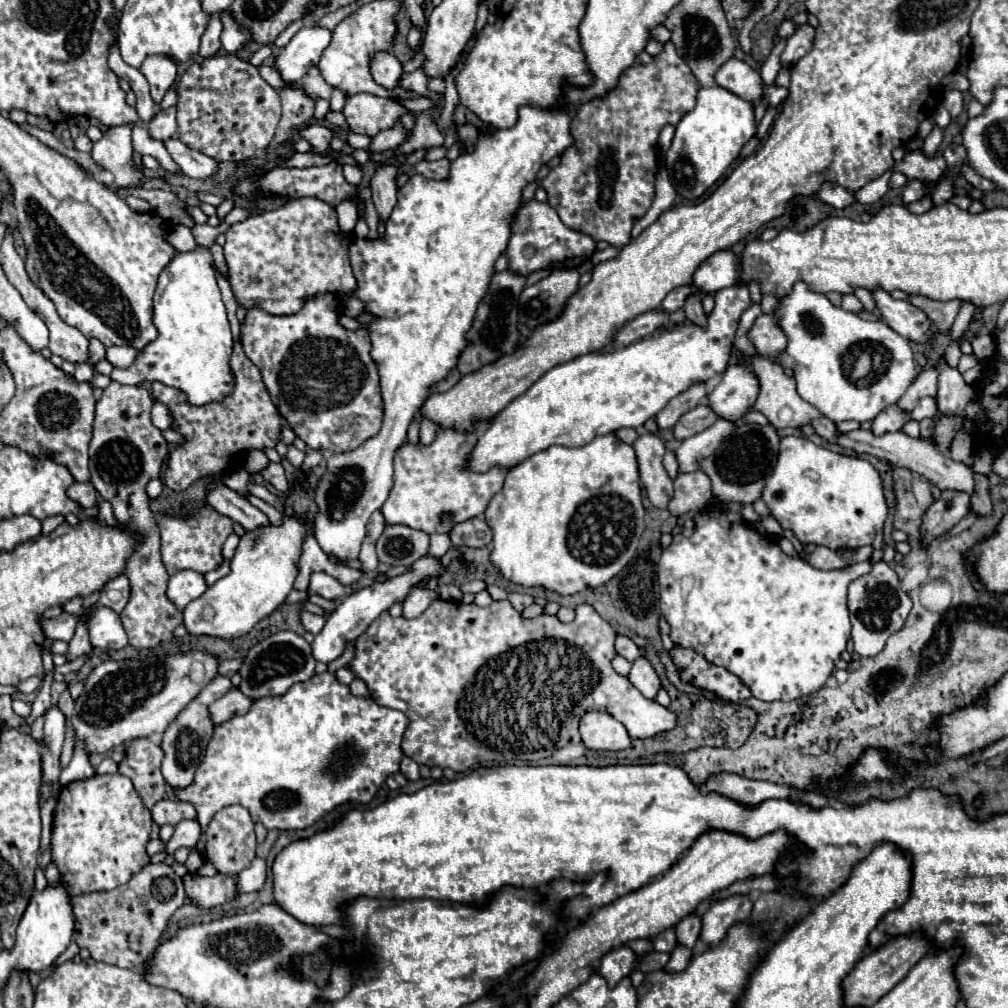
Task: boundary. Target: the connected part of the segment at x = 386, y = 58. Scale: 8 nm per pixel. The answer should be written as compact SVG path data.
M377 51L369 57L369 63L371 63L371 75L379 85L387 89L397 87L399 77L403 75L403 69L393 55L389 55L387 51Z

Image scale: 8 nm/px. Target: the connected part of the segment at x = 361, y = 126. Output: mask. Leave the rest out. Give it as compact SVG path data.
M359 93L347 99L343 115L353 133L375 137L379 131L385 131L397 125L401 117L407 115L407 109L391 97L381 99L375 95Z

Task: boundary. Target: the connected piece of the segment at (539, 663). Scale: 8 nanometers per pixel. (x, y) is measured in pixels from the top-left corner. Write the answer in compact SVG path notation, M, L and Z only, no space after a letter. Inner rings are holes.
M435 599L417 619L393 619L387 611L381 613L363 637L357 639L357 655L349 667L367 683L371 695L375 695L375 703L399 709L409 717L409 727L403 737L405 755L411 755L411 759L427 767L437 765L441 769L451 767L453 771L467 771L479 763L491 761L491 755L479 751L479 747L491 749L503 763L551 757L553 751L579 743L579 719L593 709L613 715L625 725L633 739L647 739L661 731L669 731L675 725L675 715L667 707L645 699L627 677L613 671L611 659L617 655L613 647L613 627L601 619L591 605L579 605L577 613L575 621L561 623L557 615L547 613L525 619L507 599L493 601L489 607Z

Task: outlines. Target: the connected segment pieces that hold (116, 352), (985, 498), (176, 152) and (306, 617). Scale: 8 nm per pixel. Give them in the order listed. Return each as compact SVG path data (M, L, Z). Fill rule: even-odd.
M109 347L107 349L107 361L113 367L129 367L131 359L135 359L137 351L133 347Z
M981 473L975 475L975 491L971 495L971 509L977 515L989 515L991 513L991 497L989 497L989 479Z
M165 139L163 145L167 147L169 155L173 157L173 161L181 167L181 171L187 177L205 179L205 177L215 175L217 163L211 157L203 155L201 151L195 151L191 147L187 147L181 139Z
M303 611L301 613L301 623L303 623L303 627L307 627L307 631L311 631L313 635L317 635L325 627L325 617L323 615L313 615L309 611Z

